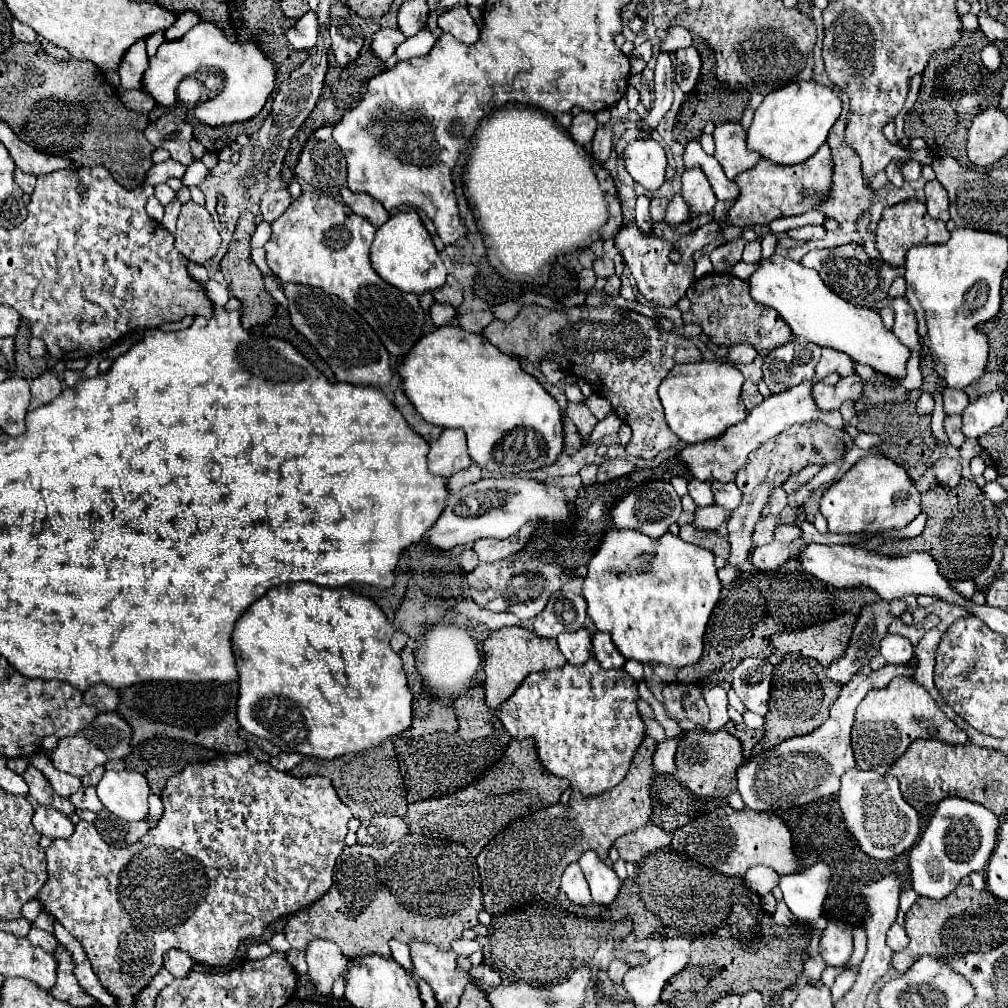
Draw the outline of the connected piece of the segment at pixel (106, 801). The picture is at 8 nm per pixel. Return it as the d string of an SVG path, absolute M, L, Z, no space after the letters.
M107 770L97 784L97 794L109 812L127 822L137 822L147 816L149 786L147 778L139 772Z

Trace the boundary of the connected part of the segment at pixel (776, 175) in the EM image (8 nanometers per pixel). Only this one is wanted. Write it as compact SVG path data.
M823 144L817 150L817 154L811 156L809 160L793 166L781 166L763 158L757 164L757 172L745 172L745 178L735 180L741 188L741 196L731 206L727 220L739 226L755 226L755 224L765 226L777 218L797 216L807 210L813 210L823 200L827 200L831 186L831 170L833 170L833 160L827 144Z

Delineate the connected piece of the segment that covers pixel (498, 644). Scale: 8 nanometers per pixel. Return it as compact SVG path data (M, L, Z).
M501 628L489 634L489 638L483 642L483 668L485 668L485 700L487 706L495 706L495 710L513 696L513 692L519 688L519 684L531 674L531 672L543 672L543 670L555 670L561 668L567 660L559 652L555 640L545 640L537 636L535 632L527 628Z

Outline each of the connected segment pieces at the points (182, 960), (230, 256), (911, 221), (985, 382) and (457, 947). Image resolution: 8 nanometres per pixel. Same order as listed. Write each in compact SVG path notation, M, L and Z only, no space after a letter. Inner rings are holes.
M169 950L165 954L165 970L169 970L175 978L187 978L191 972L193 960L187 952L181 950Z
M243 212L239 216L239 222L235 226L235 234L233 234L233 240L227 248L227 254L223 256L221 260L221 272L229 284L229 290L231 294L243 304L243 312L241 312L241 324L249 330L251 326L255 324L263 324L267 322L275 308L277 308L277 302L269 296L269 292L263 288L263 278L261 278L261 272L259 268L253 264L251 256L249 256L249 242L251 242L251 236L255 232L255 218L251 212Z
M905 200L895 206L889 206L883 210L883 216L875 230L875 246L881 254L881 258L891 266L903 266L905 252L915 244L943 244L949 240L949 232L945 228L945 222L933 220L927 214L927 208L923 202L917 200Z
M987 372L981 380L979 380L979 384L971 384L971 388L969 390L965 390L967 394L969 394L969 398L971 398L971 402L973 402L973 396L979 396L979 394L989 394L989 392L995 392L1001 384L1005 384L1005 376L1001 374L1001 372Z
M459 938L459 940L455 940L453 942L453 946L451 946L457 954L465 954L465 956L471 956L475 950L479 950L481 946L479 946L479 942L477 940L465 940L465 938Z

